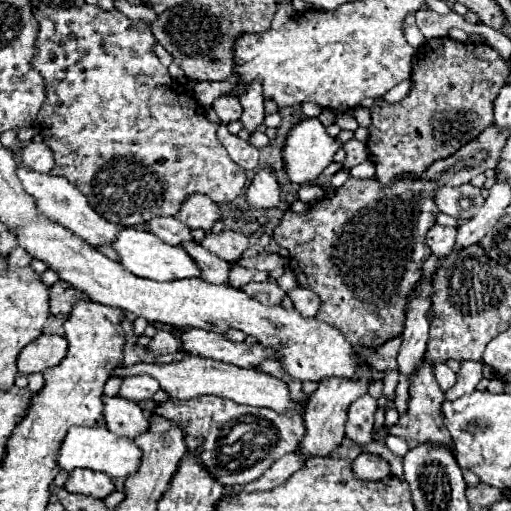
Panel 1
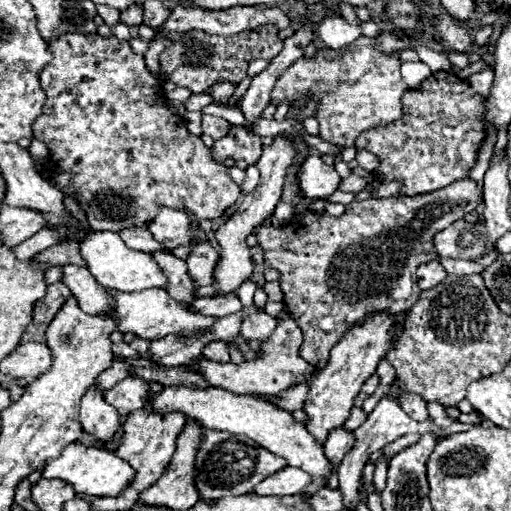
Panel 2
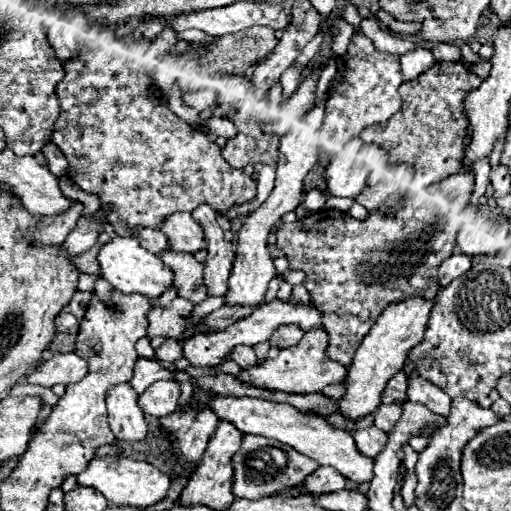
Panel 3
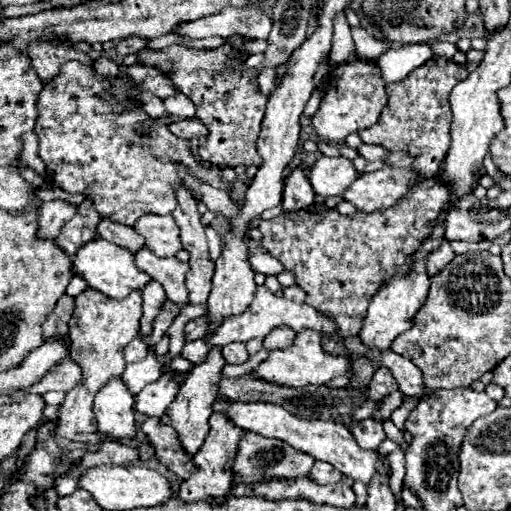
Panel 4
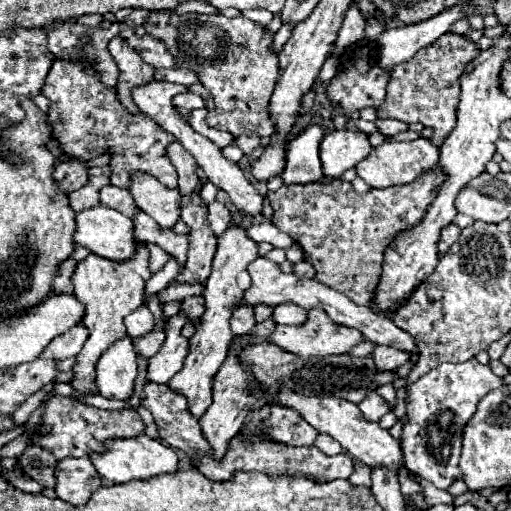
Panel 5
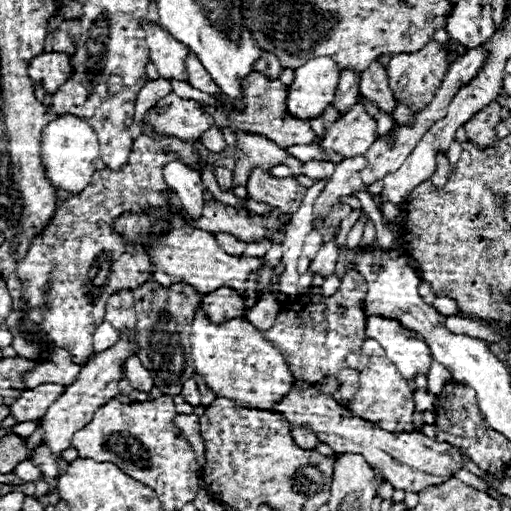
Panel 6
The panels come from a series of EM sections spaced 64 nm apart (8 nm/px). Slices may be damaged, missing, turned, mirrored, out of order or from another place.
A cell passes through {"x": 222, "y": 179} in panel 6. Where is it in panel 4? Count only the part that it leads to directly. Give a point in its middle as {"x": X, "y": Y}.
{"x": 198, "y": 328}

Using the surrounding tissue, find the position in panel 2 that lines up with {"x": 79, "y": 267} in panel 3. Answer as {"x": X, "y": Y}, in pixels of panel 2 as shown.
{"x": 57, "y": 255}

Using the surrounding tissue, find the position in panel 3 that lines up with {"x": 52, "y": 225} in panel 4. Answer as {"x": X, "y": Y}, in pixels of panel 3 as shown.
{"x": 69, "y": 217}

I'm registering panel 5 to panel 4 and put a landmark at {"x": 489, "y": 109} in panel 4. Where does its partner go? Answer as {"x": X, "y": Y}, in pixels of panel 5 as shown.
{"x": 498, "y": 87}

